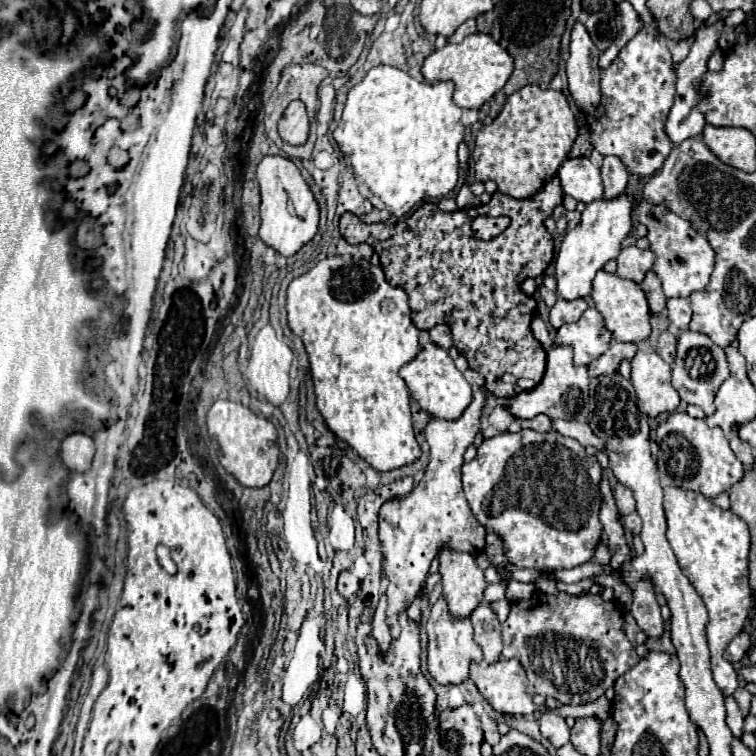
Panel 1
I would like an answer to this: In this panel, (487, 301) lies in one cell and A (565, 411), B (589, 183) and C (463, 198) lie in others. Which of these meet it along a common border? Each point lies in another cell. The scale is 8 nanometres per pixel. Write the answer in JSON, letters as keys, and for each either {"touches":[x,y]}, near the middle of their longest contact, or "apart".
{"A":{"touches":[538,383]},"B":{"touches":[560,184]},"C":{"touches":[470,207]}}

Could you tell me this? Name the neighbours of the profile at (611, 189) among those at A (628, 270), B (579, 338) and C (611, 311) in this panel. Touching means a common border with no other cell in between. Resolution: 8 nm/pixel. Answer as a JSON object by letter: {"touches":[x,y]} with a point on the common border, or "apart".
{"A":"apart","B":"apart","C":"apart"}

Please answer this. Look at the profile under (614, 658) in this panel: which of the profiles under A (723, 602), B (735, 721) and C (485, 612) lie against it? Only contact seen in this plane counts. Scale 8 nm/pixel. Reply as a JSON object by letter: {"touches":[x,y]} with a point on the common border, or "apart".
{"A":"apart","B":"apart","C":{"touches":[501,639]}}

